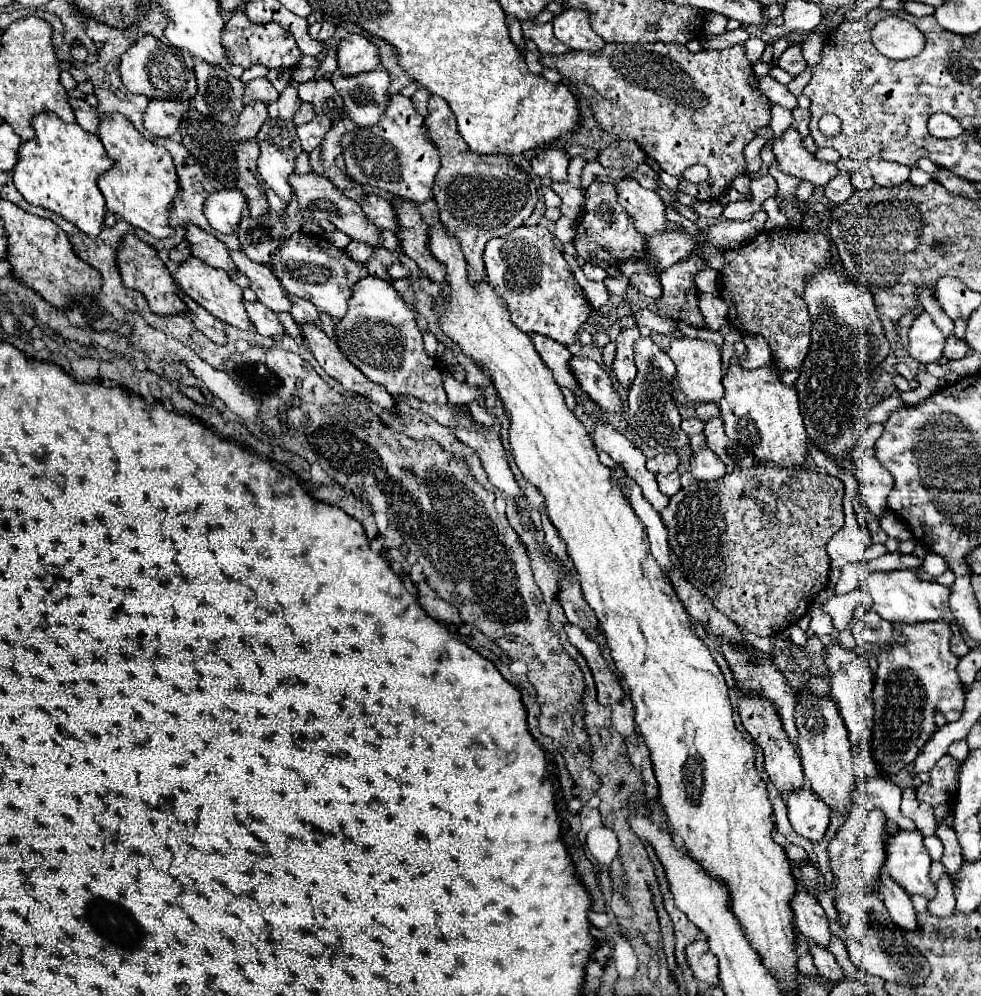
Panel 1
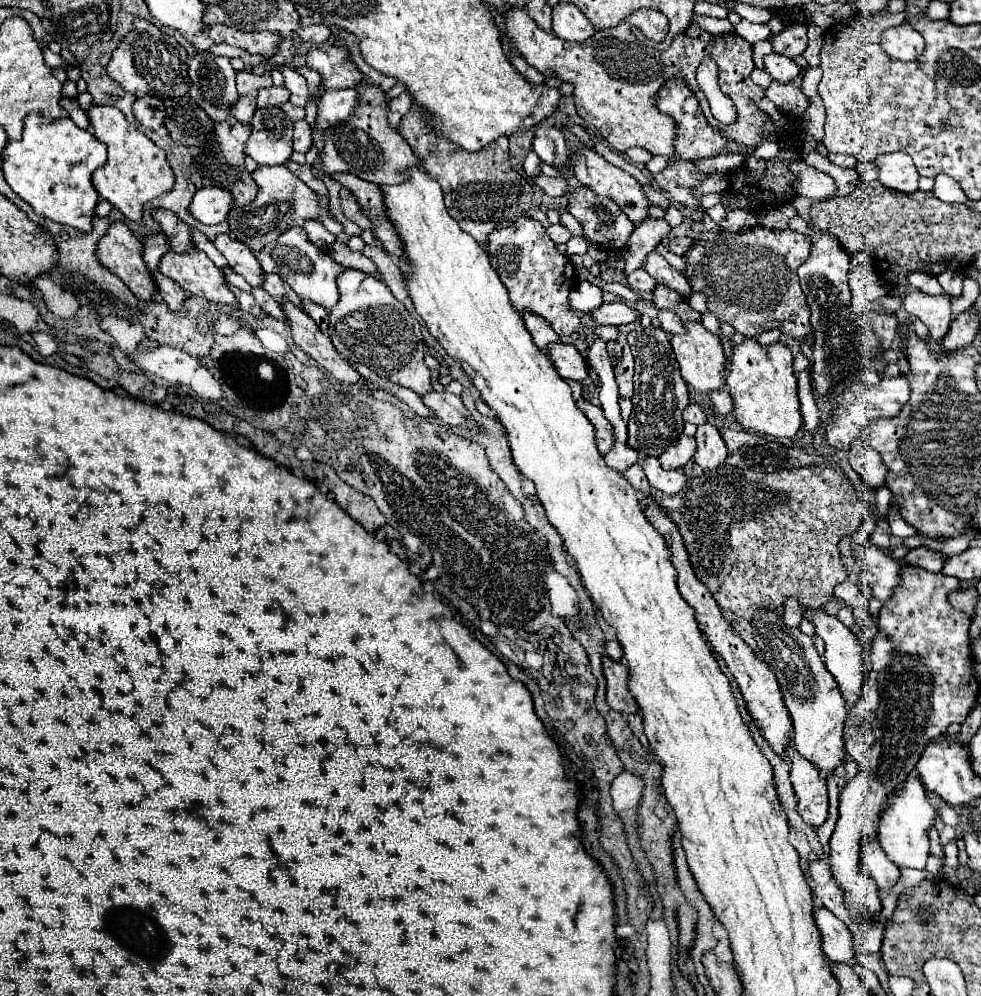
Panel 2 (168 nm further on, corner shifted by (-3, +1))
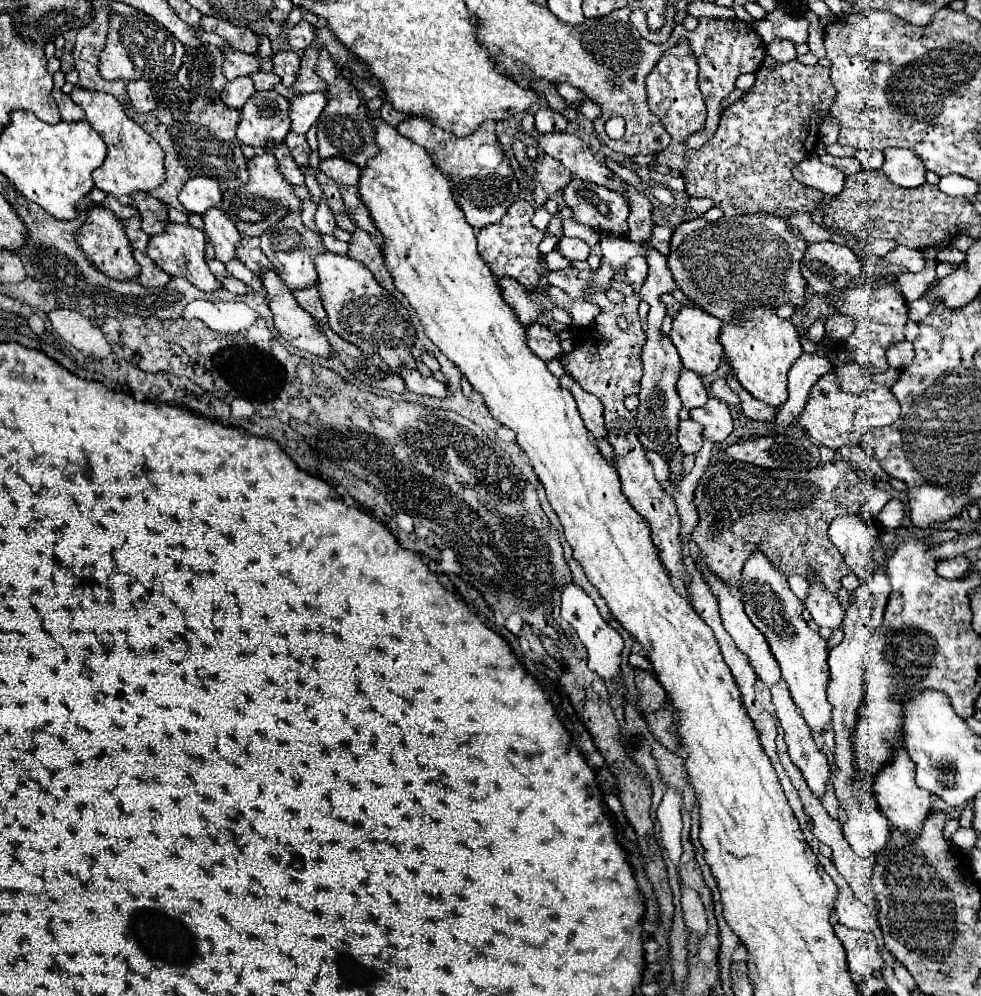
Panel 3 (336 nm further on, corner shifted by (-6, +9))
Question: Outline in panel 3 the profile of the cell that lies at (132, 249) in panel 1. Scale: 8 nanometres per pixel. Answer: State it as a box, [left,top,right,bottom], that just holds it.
[76,206,136,280]

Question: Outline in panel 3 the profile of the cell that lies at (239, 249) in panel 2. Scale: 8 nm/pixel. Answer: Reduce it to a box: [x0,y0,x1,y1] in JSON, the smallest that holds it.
[202,208,240,262]

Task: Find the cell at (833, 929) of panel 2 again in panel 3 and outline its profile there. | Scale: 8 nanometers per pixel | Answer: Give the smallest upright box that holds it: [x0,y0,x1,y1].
[834,924,884,980]

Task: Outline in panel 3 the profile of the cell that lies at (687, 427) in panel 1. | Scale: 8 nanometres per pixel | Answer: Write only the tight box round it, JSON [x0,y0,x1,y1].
[676,368,708,410]

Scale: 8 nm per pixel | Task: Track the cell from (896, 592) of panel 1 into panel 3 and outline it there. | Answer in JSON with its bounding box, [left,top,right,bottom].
[828,514,878,582]

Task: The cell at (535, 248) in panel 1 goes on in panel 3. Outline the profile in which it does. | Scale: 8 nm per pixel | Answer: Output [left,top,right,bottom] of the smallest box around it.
[478,200,548,290]

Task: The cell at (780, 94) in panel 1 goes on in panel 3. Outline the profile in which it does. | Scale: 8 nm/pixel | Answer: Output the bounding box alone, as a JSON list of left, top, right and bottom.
[768,40,796,62]

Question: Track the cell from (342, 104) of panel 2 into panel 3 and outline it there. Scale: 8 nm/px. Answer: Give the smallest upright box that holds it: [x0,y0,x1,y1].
[290,92,324,134]

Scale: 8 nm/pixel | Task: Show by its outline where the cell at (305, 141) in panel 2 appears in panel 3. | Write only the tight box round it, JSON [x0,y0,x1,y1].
[284,132,310,164]

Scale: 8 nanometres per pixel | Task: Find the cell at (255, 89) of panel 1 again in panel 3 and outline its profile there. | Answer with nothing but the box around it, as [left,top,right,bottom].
[220,46,260,80]

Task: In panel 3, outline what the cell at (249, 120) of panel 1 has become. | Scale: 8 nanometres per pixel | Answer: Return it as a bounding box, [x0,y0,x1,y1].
[220,76,256,110]

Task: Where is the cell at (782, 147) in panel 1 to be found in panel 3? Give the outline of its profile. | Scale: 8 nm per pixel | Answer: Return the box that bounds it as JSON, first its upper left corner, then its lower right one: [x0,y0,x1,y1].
[794,154,846,196]

